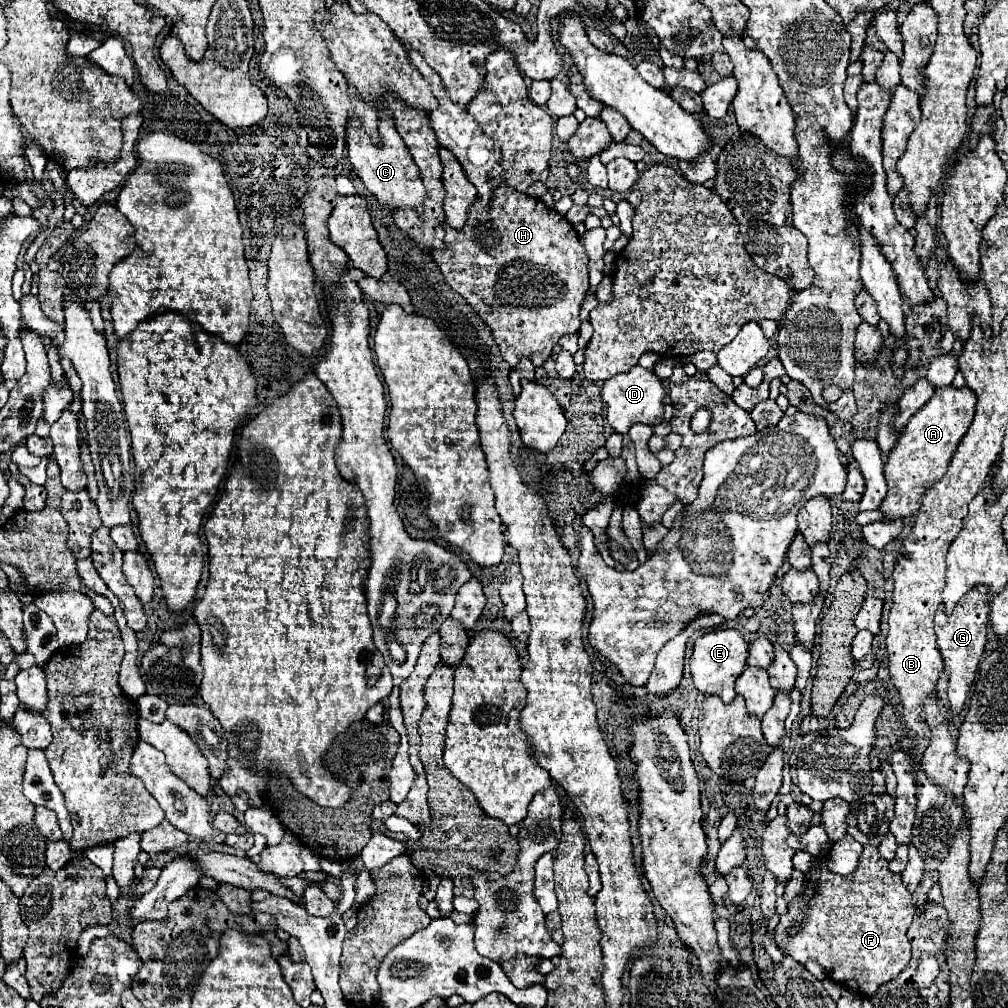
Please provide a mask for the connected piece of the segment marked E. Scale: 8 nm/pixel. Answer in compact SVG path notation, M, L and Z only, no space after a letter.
M711 629L703 631L693 647L693 655L689 661L691 677L695 687L705 695L719 695L723 701L731 703L735 699L735 681L747 665L747 641L735 629Z

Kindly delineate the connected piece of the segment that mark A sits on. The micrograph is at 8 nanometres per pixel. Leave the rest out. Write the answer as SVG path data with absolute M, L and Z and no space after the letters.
M945 387L937 389L933 397L911 417L907 427L901 431L895 447L889 451L885 461L885 479L887 479L887 495L881 503L881 513L885 521L905 519L915 515L921 507L921 497L935 479L941 479L951 463L951 455L955 453L959 441L969 429L975 413L975 395L967 387L955 389Z

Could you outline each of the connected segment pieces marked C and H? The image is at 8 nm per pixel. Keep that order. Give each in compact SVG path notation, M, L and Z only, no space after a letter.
M379 115L379 135L381 135L381 147L377 147L369 139L369 135L359 127L359 123L355 123L355 119L349 123L347 155L353 169L381 205L389 205L391 209L419 211L419 207L423 207L423 199L427 197L427 191L411 159L411 153L407 151L407 145L397 135L393 119L383 119L383 115Z
M501 187L495 191L491 207L481 207L479 199L471 205L467 223L461 231L455 231L449 225L445 225L445 231L445 251L431 251L431 255L445 275L447 285L479 311L479 317L491 329L493 339L499 345L501 357L511 369L517 367L521 357L527 357L535 367L541 367L549 359L553 345L565 333L579 331L579 305L589 289L589 257L579 243L573 225L555 209L543 205L541 199L517 193L511 187Z

